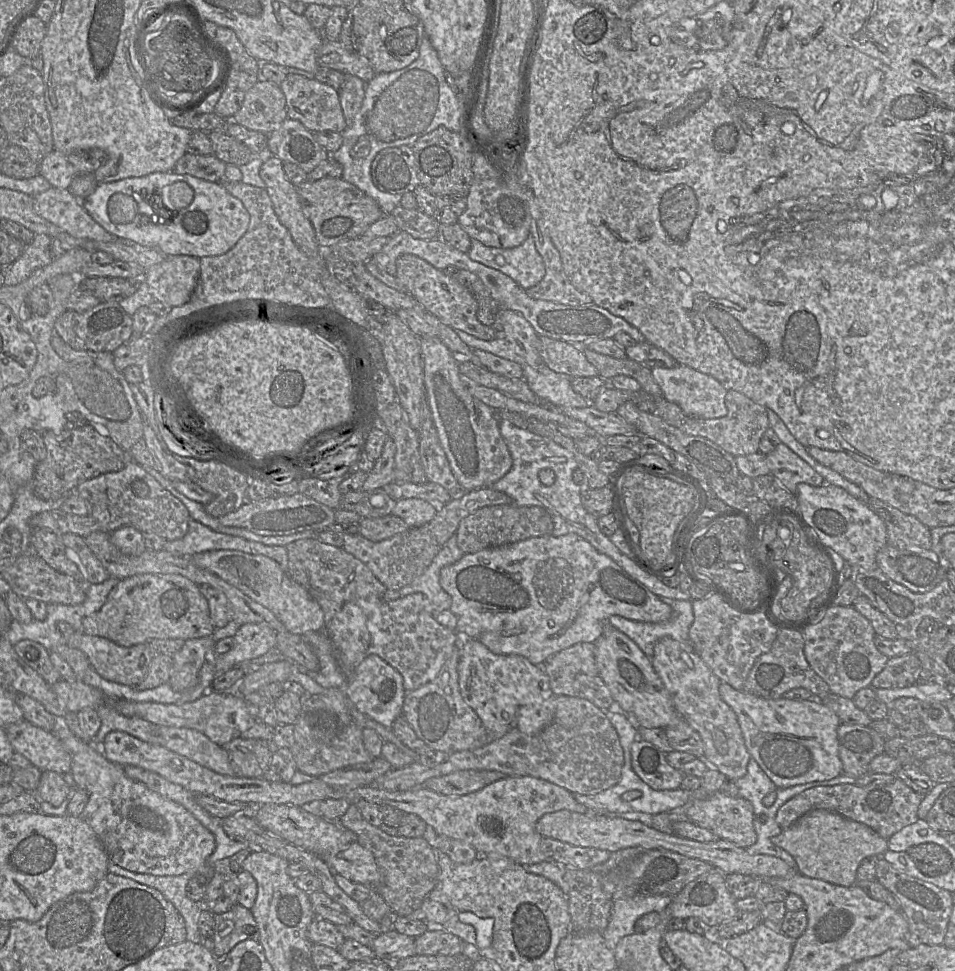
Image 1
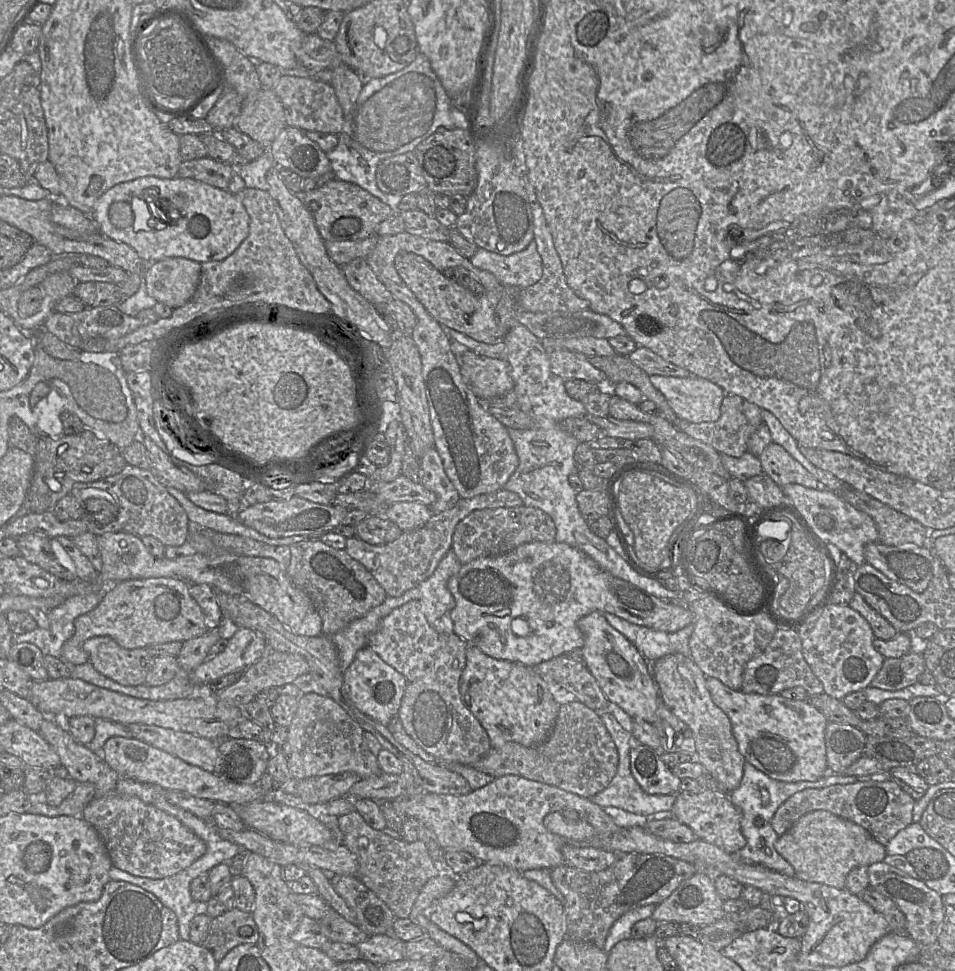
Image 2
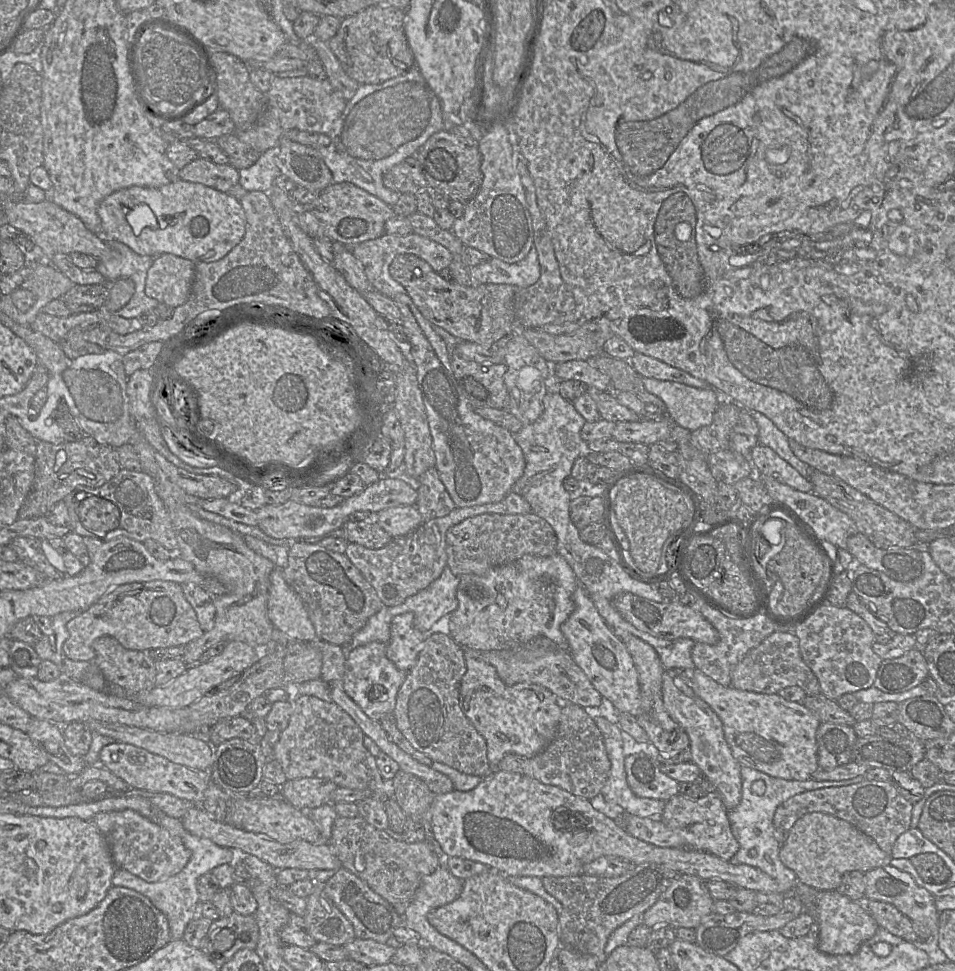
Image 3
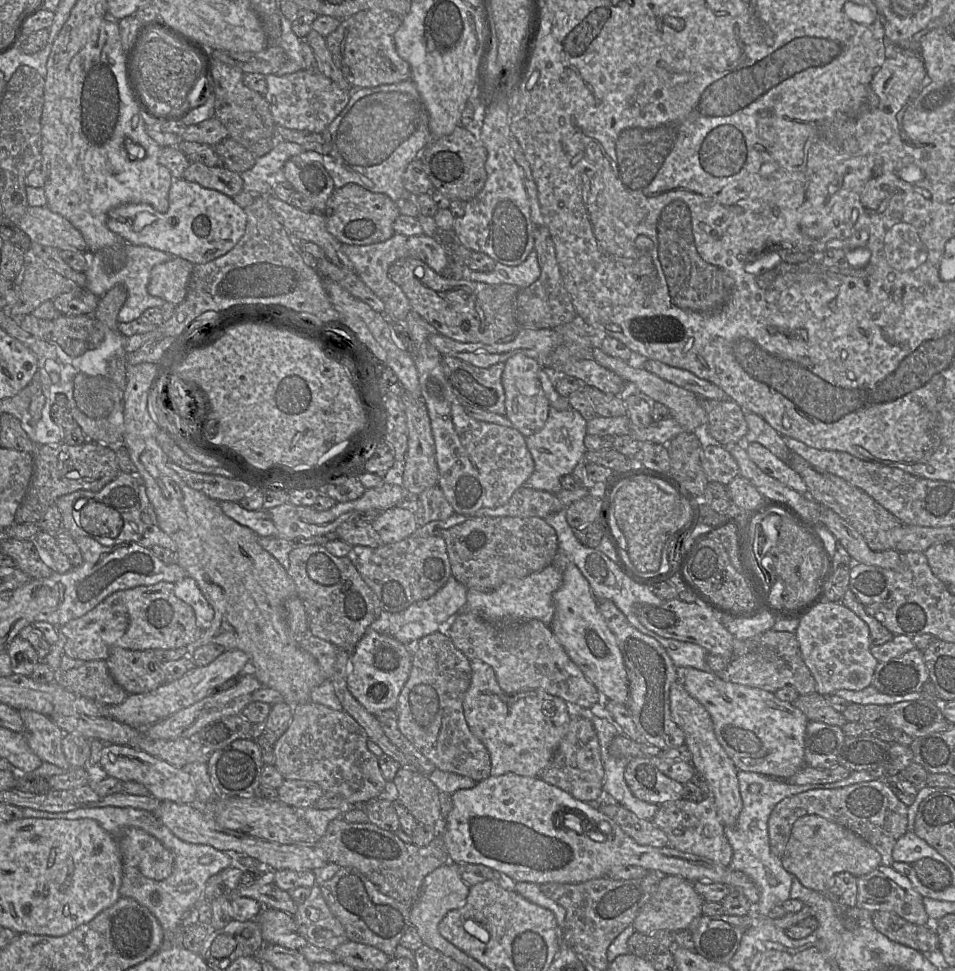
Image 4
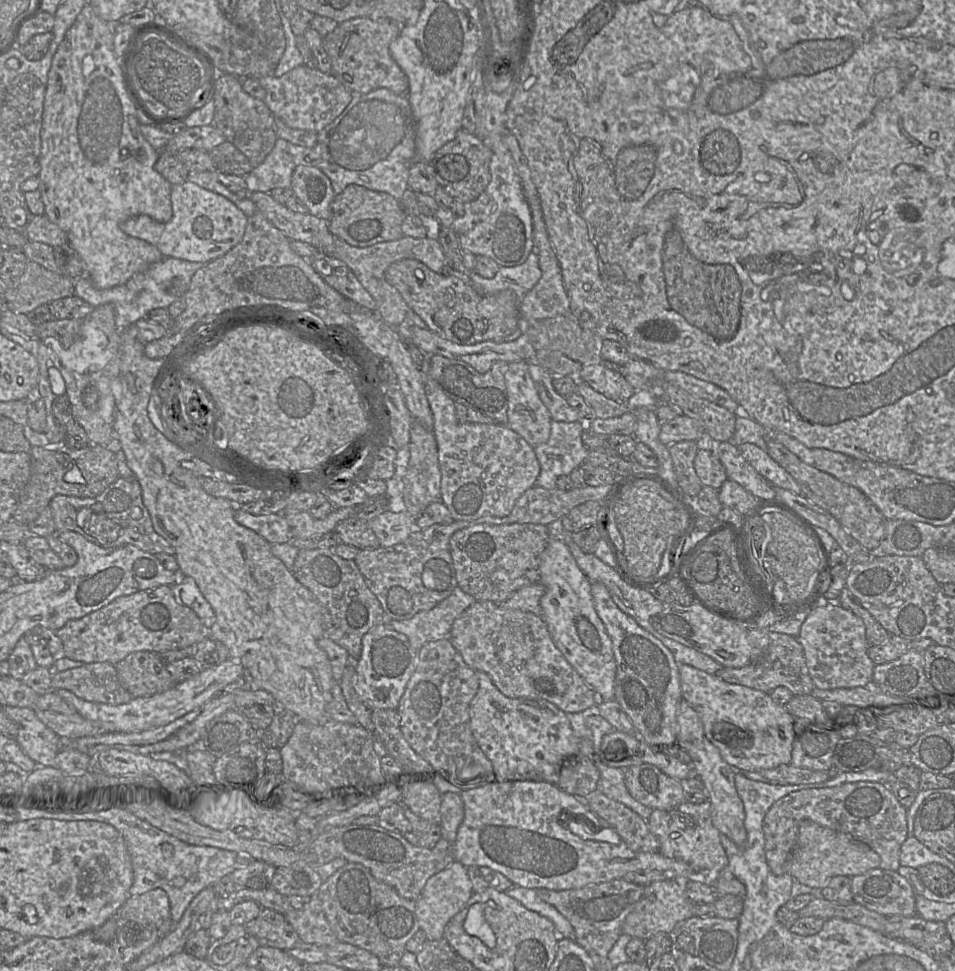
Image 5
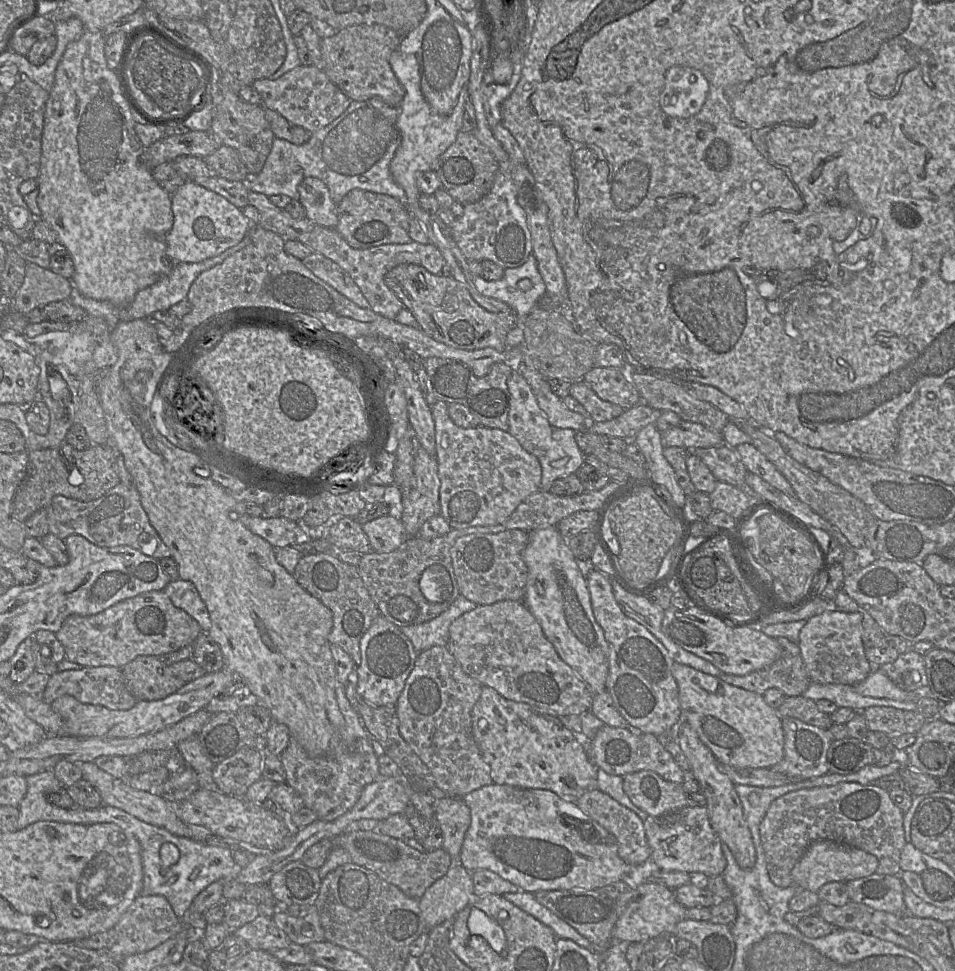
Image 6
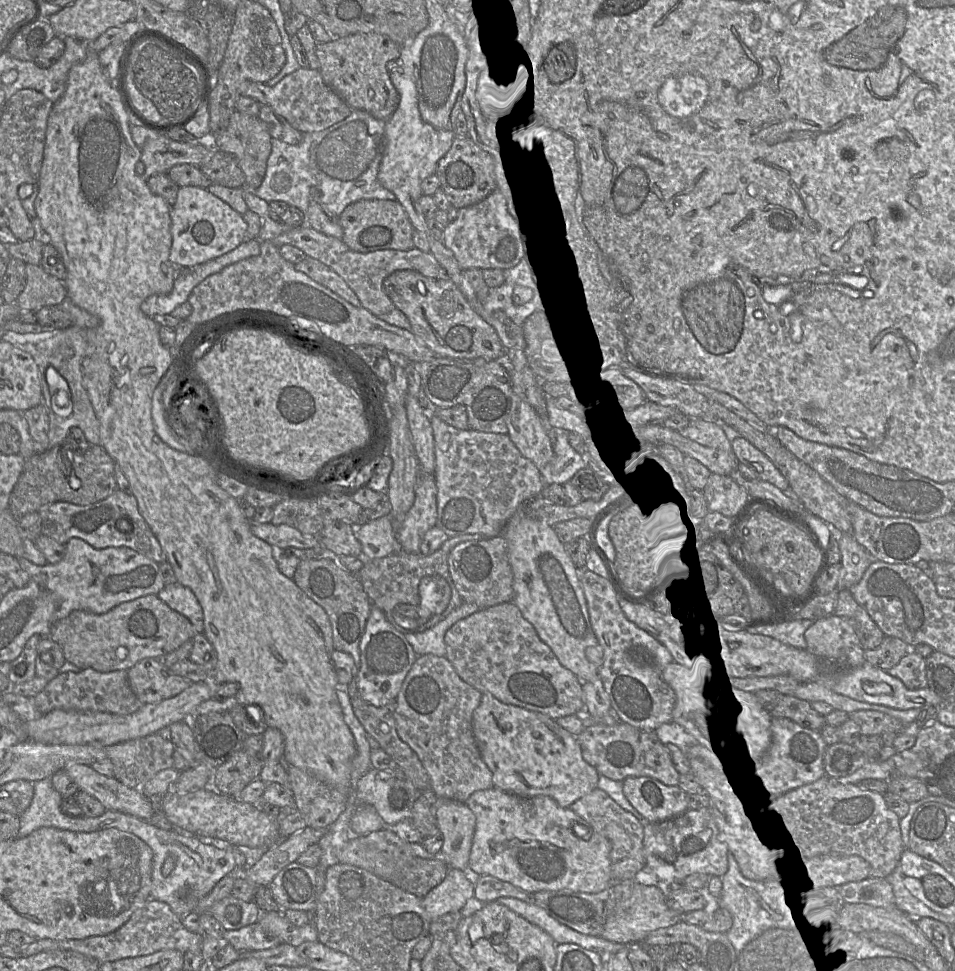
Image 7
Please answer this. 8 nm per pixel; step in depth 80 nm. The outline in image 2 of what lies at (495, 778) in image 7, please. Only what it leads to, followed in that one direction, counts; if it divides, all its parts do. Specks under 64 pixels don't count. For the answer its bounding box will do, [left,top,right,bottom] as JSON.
[459,646,565,748]

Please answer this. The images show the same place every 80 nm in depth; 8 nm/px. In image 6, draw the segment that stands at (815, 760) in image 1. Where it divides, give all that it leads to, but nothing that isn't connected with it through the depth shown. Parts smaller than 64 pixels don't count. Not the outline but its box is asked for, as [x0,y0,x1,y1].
[671,662,783,768]

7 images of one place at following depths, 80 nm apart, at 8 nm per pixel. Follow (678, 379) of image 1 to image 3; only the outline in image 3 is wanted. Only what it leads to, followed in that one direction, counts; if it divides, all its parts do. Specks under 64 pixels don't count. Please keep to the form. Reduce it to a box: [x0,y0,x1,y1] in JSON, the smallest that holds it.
[643,377,721,431]

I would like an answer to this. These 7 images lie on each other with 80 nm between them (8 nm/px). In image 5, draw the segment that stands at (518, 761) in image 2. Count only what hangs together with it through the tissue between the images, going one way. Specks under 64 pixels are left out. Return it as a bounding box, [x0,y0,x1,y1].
[556,739,599,799]

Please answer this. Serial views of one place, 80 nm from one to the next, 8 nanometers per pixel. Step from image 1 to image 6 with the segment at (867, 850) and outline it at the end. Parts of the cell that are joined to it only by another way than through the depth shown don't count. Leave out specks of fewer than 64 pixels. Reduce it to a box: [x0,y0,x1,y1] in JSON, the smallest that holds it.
[791,841,878,893]

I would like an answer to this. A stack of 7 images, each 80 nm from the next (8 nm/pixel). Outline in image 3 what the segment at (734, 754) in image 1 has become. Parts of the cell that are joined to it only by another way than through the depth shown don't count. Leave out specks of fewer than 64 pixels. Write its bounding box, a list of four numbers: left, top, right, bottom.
[662,669,741,811]

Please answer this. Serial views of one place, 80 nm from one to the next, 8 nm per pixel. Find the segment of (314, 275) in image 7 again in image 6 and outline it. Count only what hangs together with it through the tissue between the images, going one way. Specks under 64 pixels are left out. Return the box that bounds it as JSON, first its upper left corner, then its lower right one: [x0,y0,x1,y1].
[301,252,370,309]

